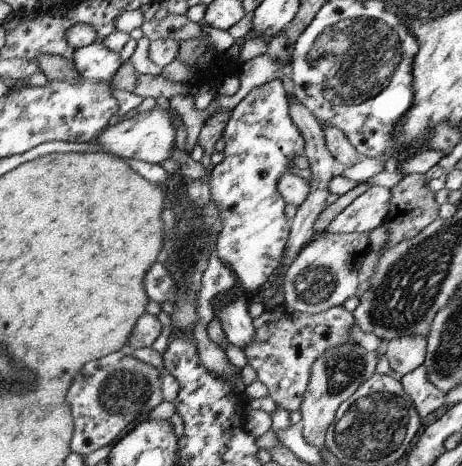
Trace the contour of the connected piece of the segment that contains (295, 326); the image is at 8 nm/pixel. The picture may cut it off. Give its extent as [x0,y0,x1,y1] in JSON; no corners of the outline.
[244,305,356,414]

